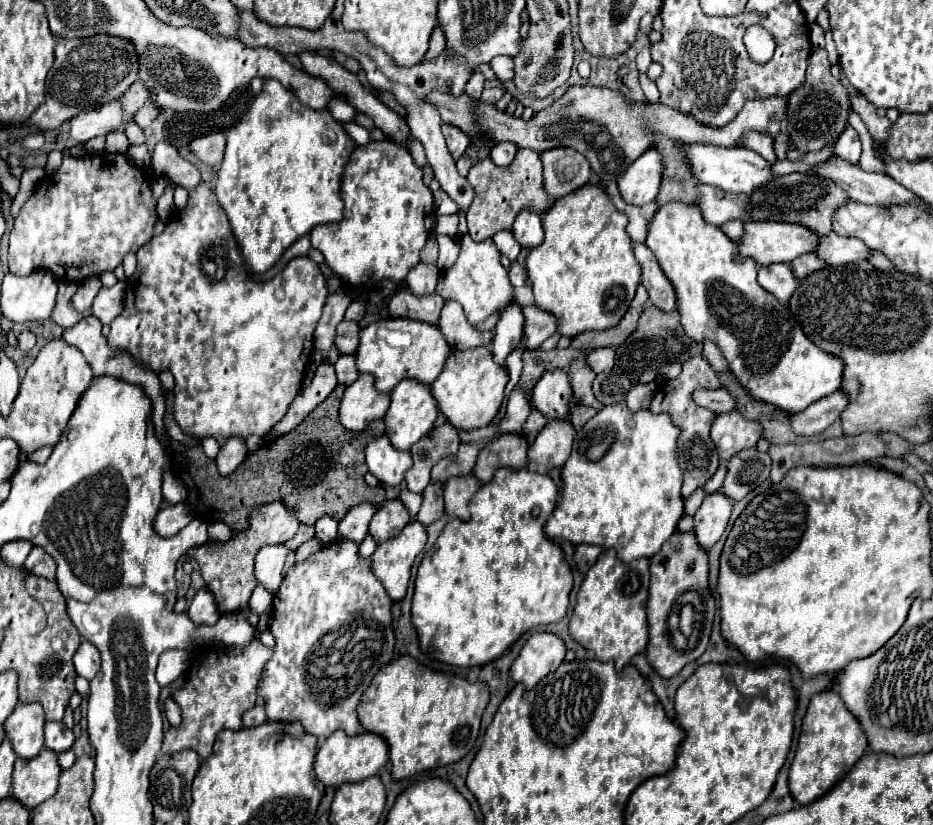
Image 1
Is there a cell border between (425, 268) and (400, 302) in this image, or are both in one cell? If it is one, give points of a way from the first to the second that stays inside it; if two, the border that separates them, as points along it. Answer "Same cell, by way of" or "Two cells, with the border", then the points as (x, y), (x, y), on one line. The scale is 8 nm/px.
Two cells, with the border (406, 288), (409, 288), (411, 290), (411, 293), (414, 293), (416, 296), (423, 296), (426, 294), (436, 292)

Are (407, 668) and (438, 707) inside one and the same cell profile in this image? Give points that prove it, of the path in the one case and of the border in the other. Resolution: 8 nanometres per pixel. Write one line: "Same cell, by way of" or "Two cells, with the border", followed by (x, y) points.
Same cell, by way of (438, 702)

